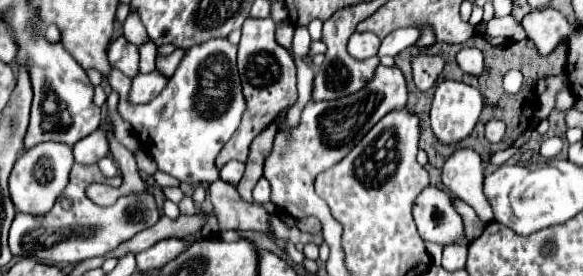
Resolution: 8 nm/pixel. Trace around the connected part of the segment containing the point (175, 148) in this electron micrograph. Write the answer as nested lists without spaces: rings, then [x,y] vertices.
[[[224,37],[210,39],[208,43],[186,49],[184,59],[170,77],[168,85],[158,97],[144,105],[132,107],[132,103],[128,103],[126,97],[130,79],[124,73],[110,69],[106,79],[120,95],[118,113],[132,125],[140,145],[146,149],[146,153],[152,155],[160,171],[192,185],[218,179],[214,159],[224,143],[232,137],[232,131],[238,129],[240,117],[246,109],[236,69],[236,45]]]

